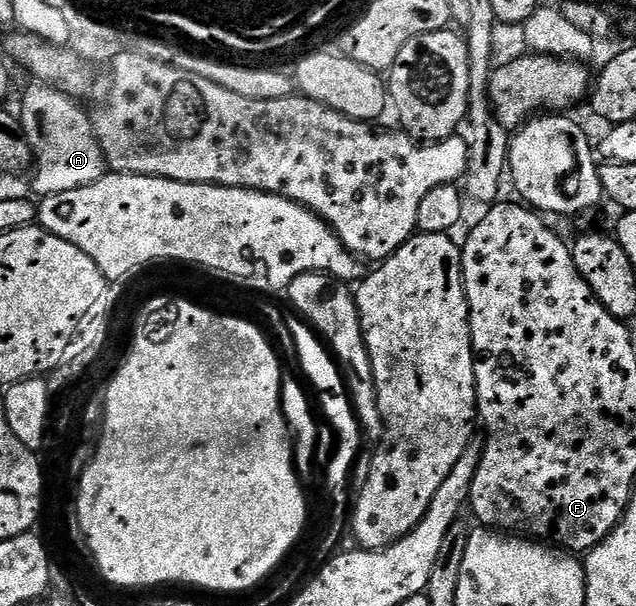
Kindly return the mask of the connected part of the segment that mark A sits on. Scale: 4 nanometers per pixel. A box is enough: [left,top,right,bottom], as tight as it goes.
[18,83,108,198]

